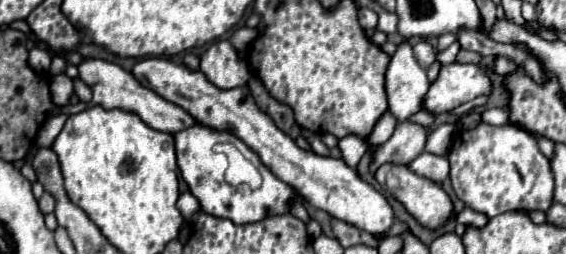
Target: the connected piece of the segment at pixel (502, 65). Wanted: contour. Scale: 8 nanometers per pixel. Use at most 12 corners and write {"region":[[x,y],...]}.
{"region":[[495,56],[495,74],[513,72],[517,62],[505,56]]}

